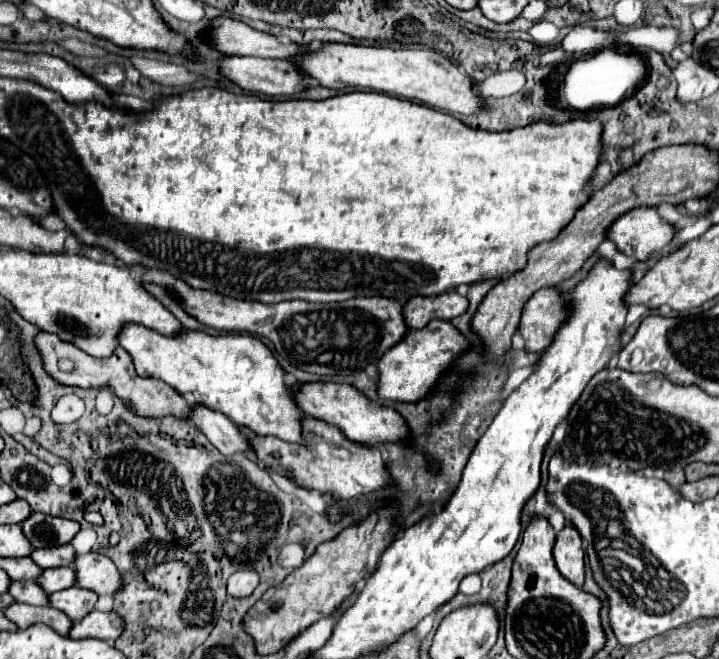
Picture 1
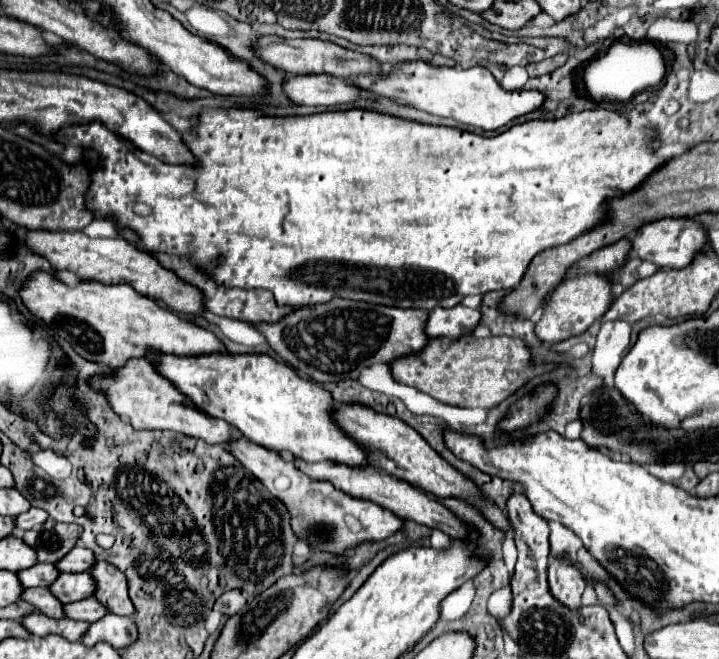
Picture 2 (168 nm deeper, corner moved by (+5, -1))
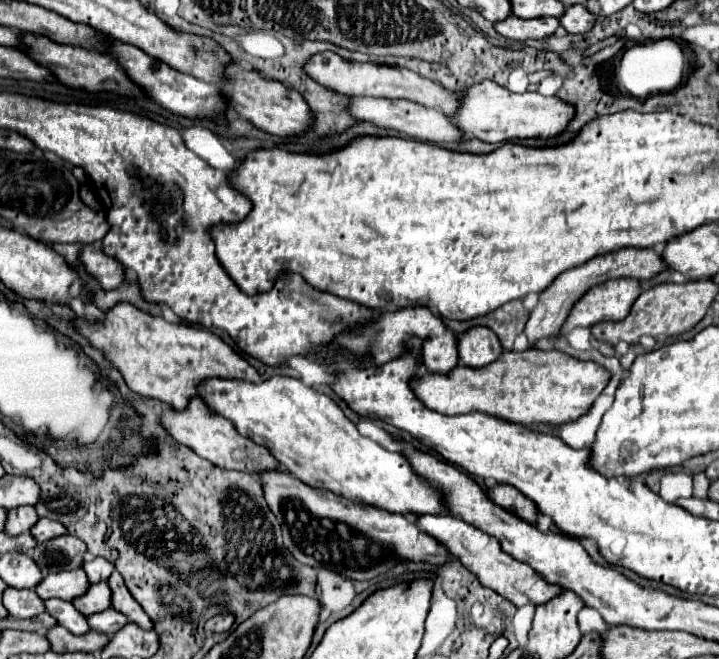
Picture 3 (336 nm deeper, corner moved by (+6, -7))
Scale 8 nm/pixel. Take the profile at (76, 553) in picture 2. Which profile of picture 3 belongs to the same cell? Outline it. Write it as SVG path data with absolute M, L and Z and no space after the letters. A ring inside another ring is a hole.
M94 558L90 562L84 562L84 572L88 574L90 584L98 584L98 582L106 582L110 578L110 574L114 572L114 564L104 560L104 558Z

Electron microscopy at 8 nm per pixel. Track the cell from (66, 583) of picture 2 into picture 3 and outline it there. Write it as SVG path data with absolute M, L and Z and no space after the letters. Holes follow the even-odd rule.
M100 582L96 586L90 586L88 594L84 594L84 598L76 598L76 602L72 602L72 604L84 616L108 610L108 608L112 608L112 590L106 582Z

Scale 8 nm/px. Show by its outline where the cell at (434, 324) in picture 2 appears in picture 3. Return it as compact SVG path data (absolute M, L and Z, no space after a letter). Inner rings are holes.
M476 326L470 328L464 338L458 338L458 354L462 366L482 368L500 358L502 344L490 328Z

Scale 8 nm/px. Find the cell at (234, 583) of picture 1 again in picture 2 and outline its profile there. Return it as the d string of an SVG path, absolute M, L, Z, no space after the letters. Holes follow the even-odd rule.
M227 590L215 602L215 610L221 610L227 616L237 614L243 606L245 606L245 596L243 596L241 590Z

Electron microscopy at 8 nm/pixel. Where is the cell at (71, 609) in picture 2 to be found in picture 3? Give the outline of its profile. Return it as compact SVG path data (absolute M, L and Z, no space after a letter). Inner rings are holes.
M112 608L112 610L104 610L100 614L88 616L88 624L96 632L104 632L104 634L110 634L112 636L112 634L116 634L118 630L122 630L128 624L128 618L122 612L116 612Z

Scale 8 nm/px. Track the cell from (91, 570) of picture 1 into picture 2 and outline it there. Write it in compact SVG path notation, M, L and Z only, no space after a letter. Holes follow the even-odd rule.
M95 562L89 570L95 580L95 598L113 612L123 616L133 616L133 604L127 596L127 578L109 562Z

